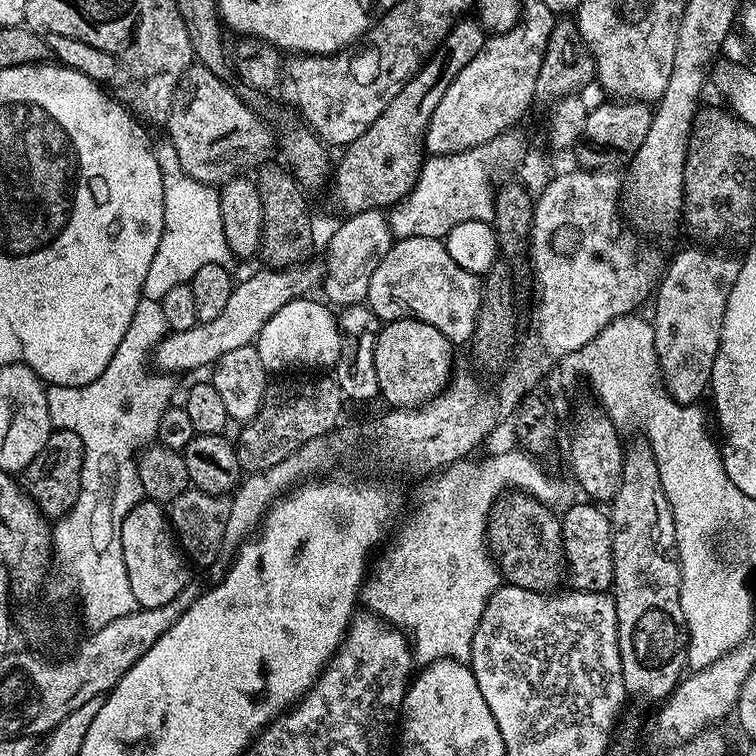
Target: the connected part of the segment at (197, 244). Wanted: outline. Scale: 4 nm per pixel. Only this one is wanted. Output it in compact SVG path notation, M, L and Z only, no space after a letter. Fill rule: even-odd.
M171 141L158 142L153 152L164 175L164 225L154 262L150 262L150 270L146 270L144 275L142 296L146 300L159 301L169 290L174 290L174 286L191 282L201 266L227 265L230 253L222 226L219 191L184 173Z

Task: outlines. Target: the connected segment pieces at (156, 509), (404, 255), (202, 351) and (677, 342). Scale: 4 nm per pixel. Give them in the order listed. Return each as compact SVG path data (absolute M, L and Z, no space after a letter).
M145 498L126 514L122 522L122 558L126 562L126 578L130 578L130 590L134 590L139 607L166 606L166 602L189 587L189 561L173 535L165 509L154 500Z
M408 237L397 239L378 262L370 278L366 303L382 322L421 320L459 346L469 341L475 328L481 285L448 253L443 239Z
M318 263L308 264L305 268L265 267L265 272L256 272L244 281L237 283L230 294L230 302L226 302L222 314L214 318L214 322L205 324L197 322L190 330L181 332L169 331L154 349L156 364L164 372L192 372L195 368L212 366L224 354L240 346L252 344L256 336L290 301L303 297L312 287L322 280L322 268Z
M687 252L684 256L671 257L672 265L663 269L655 290L654 305L654 346L660 363L662 381L672 397L680 404L696 404L699 396L709 391L714 370L714 358L720 353L720 339L723 334L727 302L734 284L738 282L741 261L734 255L731 260L720 257L705 256L701 252Z

